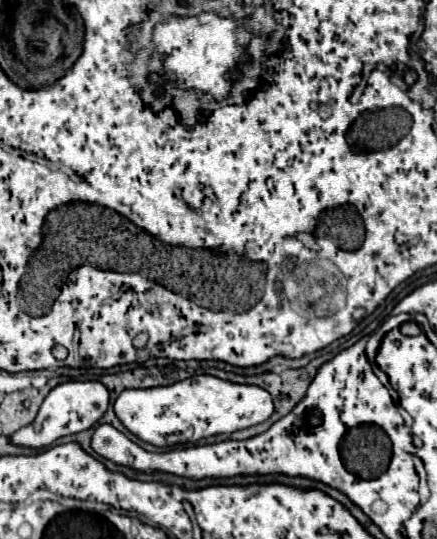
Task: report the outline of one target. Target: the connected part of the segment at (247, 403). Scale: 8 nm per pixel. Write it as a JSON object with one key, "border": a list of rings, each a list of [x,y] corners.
{"border":[[[193,376],[171,386],[123,390],[114,402],[122,424],[139,439],[165,448],[177,442],[197,442],[215,434],[231,434],[265,422],[273,414],[269,392],[259,386],[231,384],[215,376]]]}

